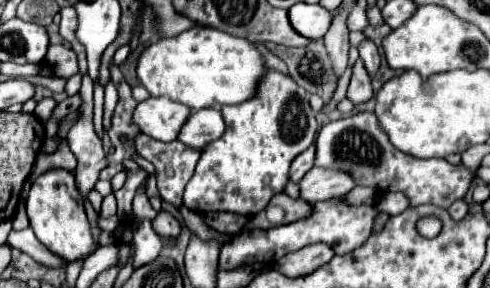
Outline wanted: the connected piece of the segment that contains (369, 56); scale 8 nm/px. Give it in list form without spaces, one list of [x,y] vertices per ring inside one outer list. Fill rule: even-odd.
[[[366,39],[366,41],[358,47],[358,51],[360,51],[360,59],[364,61],[366,71],[370,73],[370,77],[374,77],[374,75],[378,73],[378,69],[380,69],[380,63],[382,63],[382,55],[380,55],[378,47],[376,47],[370,39]]]

